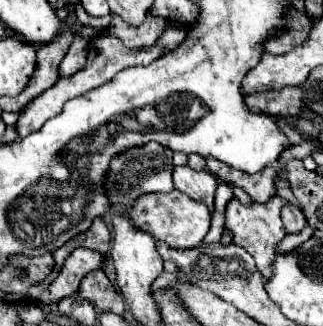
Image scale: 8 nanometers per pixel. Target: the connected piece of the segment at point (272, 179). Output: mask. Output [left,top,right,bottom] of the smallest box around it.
[206,157,278,203]

